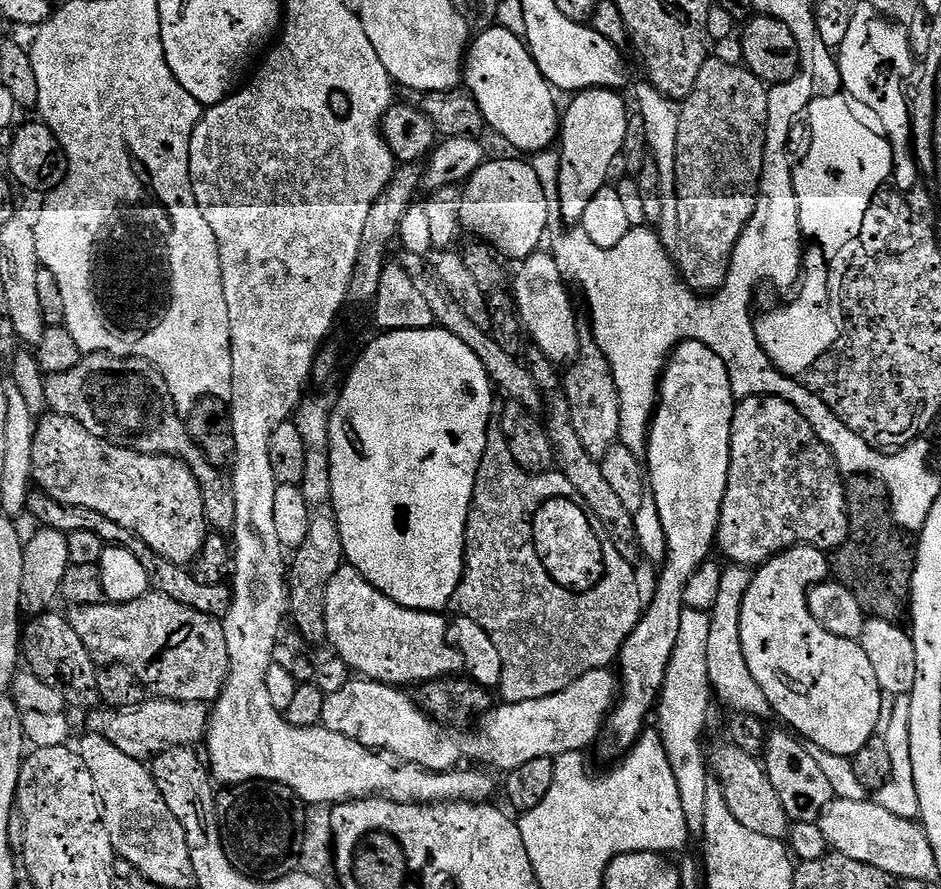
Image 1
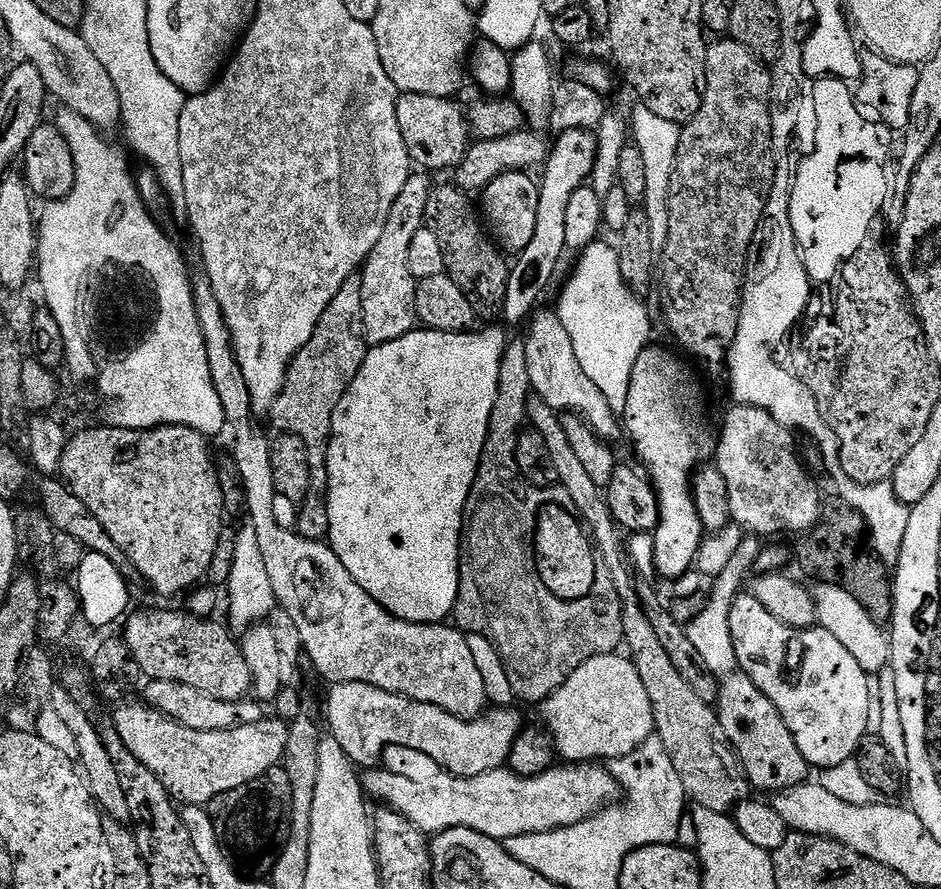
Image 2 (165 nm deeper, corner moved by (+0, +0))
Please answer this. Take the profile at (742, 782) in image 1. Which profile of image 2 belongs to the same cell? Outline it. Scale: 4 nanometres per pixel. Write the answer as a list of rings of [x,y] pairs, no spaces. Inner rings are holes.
[[[538,398],[529,400],[528,424],[531,431],[542,434],[542,438],[546,442],[546,450],[550,450],[550,462],[554,462],[554,470],[558,470],[559,487],[564,488],[566,494],[570,494],[570,499],[573,500],[574,506],[578,506],[578,514],[592,537],[592,543],[598,553],[599,563],[605,569],[612,568],[608,570],[610,570],[612,581],[616,587],[616,593],[620,595],[624,606],[622,610],[623,643],[626,648],[628,644],[629,650],[627,649],[627,651],[630,653],[632,664],[638,670],[638,678],[642,678],[642,686],[646,686],[646,694],[650,694],[650,702],[654,710],[654,722],[656,723],[655,735],[659,736],[662,744],[666,746],[666,754],[670,754],[670,762],[674,762],[674,770],[678,770],[678,778],[682,778],[685,797],[692,804],[706,806],[706,810],[718,810],[725,814],[731,813],[743,800],[749,799],[750,785],[748,775],[744,773],[744,768],[740,764],[740,759],[736,757],[736,753],[722,739],[720,717],[717,716],[715,707],[702,702],[702,698],[698,698],[698,694],[694,694],[694,689],[686,682],[686,678],[682,678],[682,674],[678,674],[678,669],[674,666],[674,662],[670,662],[670,657],[666,654],[662,641],[658,639],[658,634],[654,634],[654,626],[650,626],[650,618],[646,618],[644,607],[641,606],[639,599],[637,599],[638,588],[634,580],[632,584],[633,573],[631,571],[628,573],[624,569],[626,566],[627,568],[629,567],[630,560],[626,555],[626,540],[622,535],[622,529],[616,525],[614,514],[610,514],[610,506],[605,493],[598,486],[598,482],[590,479],[589,472],[582,467],[582,461],[574,454],[570,441],[566,439],[566,430],[562,430],[560,417],[561,413],[555,412],[550,406],[546,406],[546,402],[542,402]]]

